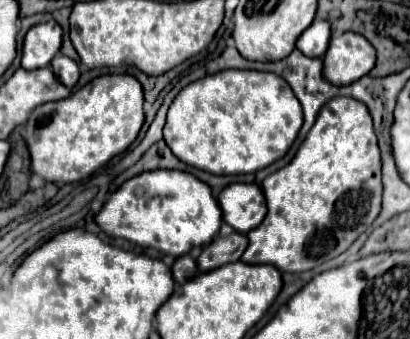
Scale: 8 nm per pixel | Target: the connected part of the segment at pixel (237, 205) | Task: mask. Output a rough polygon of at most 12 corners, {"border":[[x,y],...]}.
{"border":[[230,184],[218,202],[224,222],[242,234],[266,216],[256,184]]}

